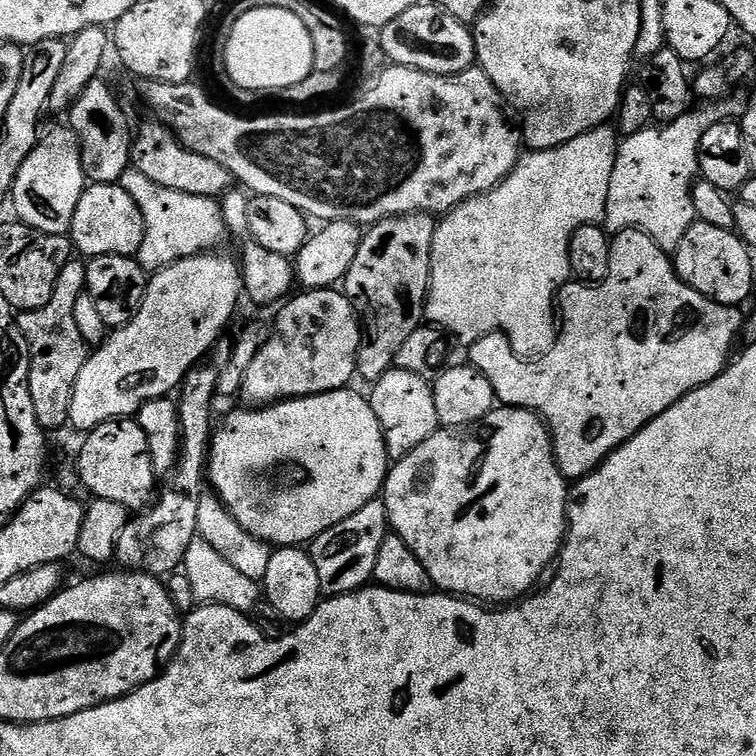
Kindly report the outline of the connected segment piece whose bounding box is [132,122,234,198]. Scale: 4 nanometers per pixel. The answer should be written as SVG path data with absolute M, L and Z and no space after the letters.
M151 123L142 125L132 142L132 167L146 174L150 182L158 182L158 186L166 186L166 190L213 198L224 196L233 187L232 175L221 164L184 147L163 124Z

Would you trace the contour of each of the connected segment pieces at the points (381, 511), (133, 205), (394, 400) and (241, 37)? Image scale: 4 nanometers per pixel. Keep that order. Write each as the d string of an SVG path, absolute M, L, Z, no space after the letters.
M377 498L362 506L362 510L350 514L350 518L338 522L338 526L330 526L330 530L312 541L310 555L318 570L321 593L331 598L344 596L347 592L359 592L365 587L372 580L374 562L378 562L378 550L389 532L388 511L383 499Z
M89 183L82 198L78 198L78 210L74 210L70 239L73 249L81 257L131 256L135 257L142 246L144 223L138 202L126 194L119 184Z
M393 366L371 388L370 403L382 426L386 450L393 461L400 460L410 454L410 450L422 446L422 442L426 442L426 438L433 436L440 427L438 410L434 410L432 384L418 378L418 374L410 374L410 370Z
M255 8L242 14L238 22L227 29L224 52L227 79L232 79L236 88L244 88L253 94L294 86L310 75L314 66L314 42L310 42L310 30L306 30L306 26L302 26L302 18L298 18L298 14L290 14L290 10Z

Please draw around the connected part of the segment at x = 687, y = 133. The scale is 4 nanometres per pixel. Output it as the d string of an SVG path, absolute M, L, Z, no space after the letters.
M733 90L722 100L708 102L704 108L689 107L676 120L661 123L659 126L649 126L638 130L638 134L623 137L619 141L614 162L614 174L610 174L610 194L606 194L606 210L602 227L605 232L615 234L625 232L627 228L638 230L650 238L666 253L675 253L676 247L682 242L686 230L697 223L694 202L692 201L692 186L698 179L700 171L700 143L706 135L706 130L723 120L739 121L748 109L749 93Z

